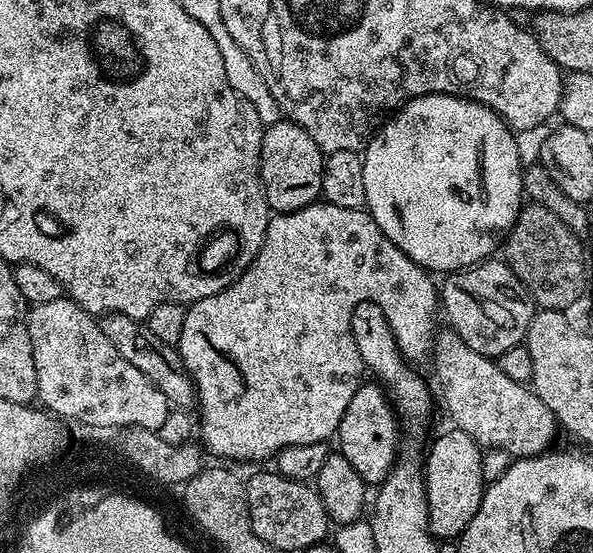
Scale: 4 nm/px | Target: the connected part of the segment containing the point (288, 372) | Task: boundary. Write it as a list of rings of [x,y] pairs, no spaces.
[[[319,201],[304,209],[275,214],[268,225],[266,236],[258,244],[255,259],[247,265],[239,278],[222,291],[189,304],[186,309],[184,333],[180,333],[180,341],[176,345],[176,350],[179,357],[184,361],[186,372],[190,374],[190,379],[194,383],[197,410],[202,410],[202,423],[200,419],[201,446],[209,454],[211,451],[212,454],[219,455],[222,459],[273,460],[278,452],[283,451],[285,447],[326,443],[333,440],[337,436],[338,426],[344,417],[344,409],[348,409],[348,401],[352,401],[352,393],[356,393],[356,389],[360,385],[358,374],[364,371],[362,358],[356,349],[356,341],[352,337],[352,309],[356,309],[356,305],[364,301],[372,301],[376,305],[380,305],[380,309],[395,335],[403,340],[410,339],[409,358],[411,360],[429,360],[436,334],[434,322],[440,319],[440,291],[436,283],[433,283],[430,279],[433,279],[431,272],[420,266],[416,261],[409,259],[383,233],[380,225],[376,225],[376,221],[370,216],[369,210],[360,207],[344,209],[340,205]]]

